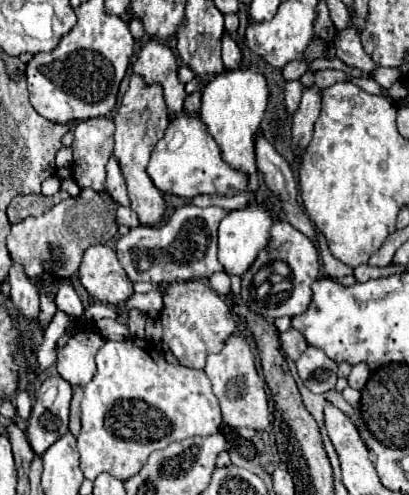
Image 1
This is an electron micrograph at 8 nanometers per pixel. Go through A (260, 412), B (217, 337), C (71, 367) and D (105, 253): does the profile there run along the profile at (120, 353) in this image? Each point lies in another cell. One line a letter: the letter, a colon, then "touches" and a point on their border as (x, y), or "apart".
A: touches (214, 394)
B: touches (190, 367)
C: touches (95, 365)
D: apart

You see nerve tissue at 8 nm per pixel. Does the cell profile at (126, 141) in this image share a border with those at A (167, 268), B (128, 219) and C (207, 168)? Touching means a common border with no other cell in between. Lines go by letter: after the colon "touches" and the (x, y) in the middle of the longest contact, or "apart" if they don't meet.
A: touches (153, 225)
B: touches (136, 214)
C: touches (149, 159)

